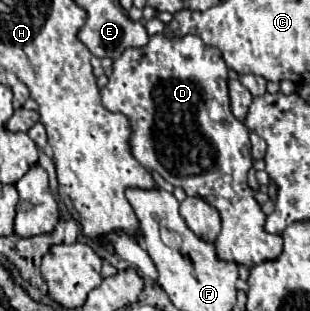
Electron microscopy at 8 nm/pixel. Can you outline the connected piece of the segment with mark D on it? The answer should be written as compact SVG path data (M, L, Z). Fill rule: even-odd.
M153 35L145 47L127 47L123 55L113 61L113 73L109 77L109 83L101 91L101 97L105 109L129 117L129 147L133 157L143 167L157 171L165 181L169 181L173 187L181 187L187 195L203 197L209 205L213 205L219 211L223 225L219 237L215 239L215 245L221 259L253 267L261 261L269 261L281 255L283 237L265 231L267 215L261 211L261 205L255 199L255 191L247 183L247 173L253 167L249 151L249 129L241 121L237 121L229 109L227 65L219 49L203 45L203 41L193 35L185 35L181 39ZM209 101L217 101L223 107L227 115L225 121L213 121L209 117Z

